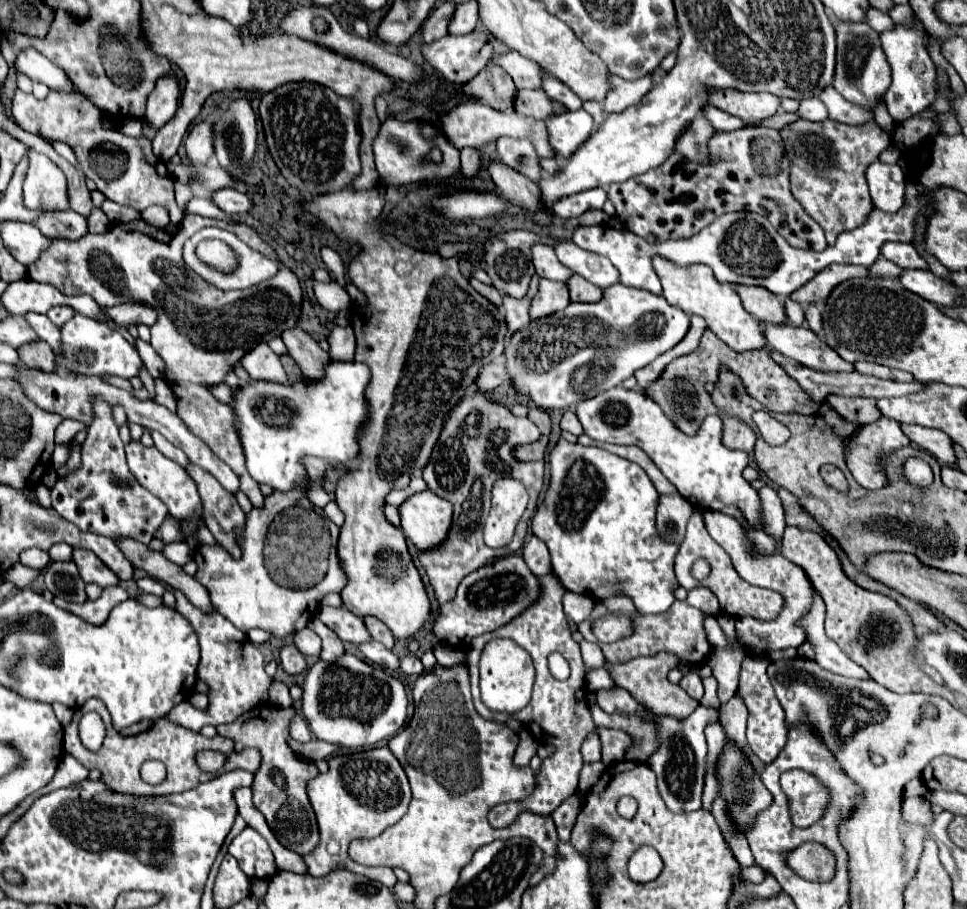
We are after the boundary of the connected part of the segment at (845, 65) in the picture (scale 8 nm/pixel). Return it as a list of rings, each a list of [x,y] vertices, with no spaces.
[[[836,23],[836,73],[832,87],[850,103],[876,111],[886,89],[890,87],[890,67],[880,47],[880,35],[868,23]]]

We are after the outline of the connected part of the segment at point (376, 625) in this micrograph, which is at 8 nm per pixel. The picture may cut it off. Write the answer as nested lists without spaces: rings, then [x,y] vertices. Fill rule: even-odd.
[[[368,615],[368,617],[364,617],[364,621],[366,621],[366,627],[368,627],[372,639],[380,641],[380,643],[382,643],[384,647],[388,647],[388,649],[394,647],[394,635],[390,633],[390,629],[388,629],[380,619]]]

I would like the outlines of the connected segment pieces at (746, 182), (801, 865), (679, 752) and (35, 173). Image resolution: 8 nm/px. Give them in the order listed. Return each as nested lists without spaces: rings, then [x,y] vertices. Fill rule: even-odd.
[[[744,127],[738,131],[714,131],[708,141],[708,163],[694,163],[674,151],[658,169],[610,185],[608,199],[622,225],[650,243],[694,237],[714,217],[746,209],[768,217],[790,245],[806,251],[822,251],[826,249],[824,231],[794,199],[788,167],[790,161],[776,129]]]
[[[804,843],[786,853],[786,865],[806,880],[830,880],[834,876],[835,857],[818,843]]]
[[[698,707],[690,717],[678,721],[672,717],[658,717],[658,741],[660,747],[648,759],[650,769],[658,777],[658,791],[666,807],[674,813],[688,813],[702,807],[702,787],[704,787],[704,759],[706,759],[706,725],[718,721],[718,709]]]
[[[28,149],[24,203],[30,209],[68,209],[64,173],[46,155],[34,149]]]

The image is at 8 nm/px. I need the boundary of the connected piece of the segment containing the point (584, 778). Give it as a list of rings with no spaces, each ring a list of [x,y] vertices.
[[[600,761],[591,764],[585,763],[580,771],[578,793],[584,795],[589,791],[600,779],[602,771],[604,771],[604,763],[600,763]]]

